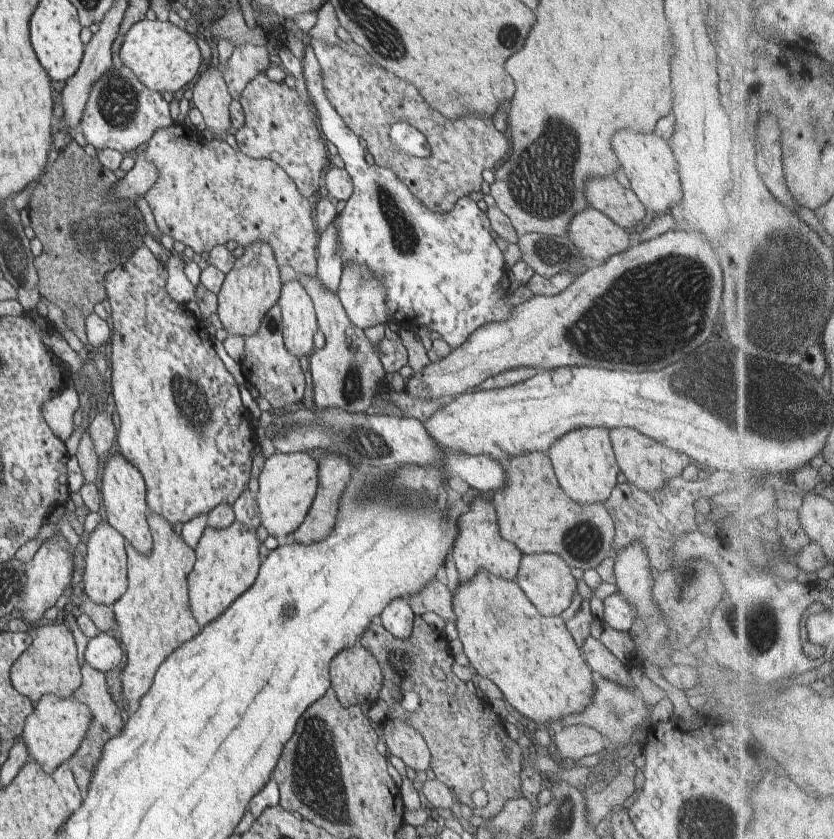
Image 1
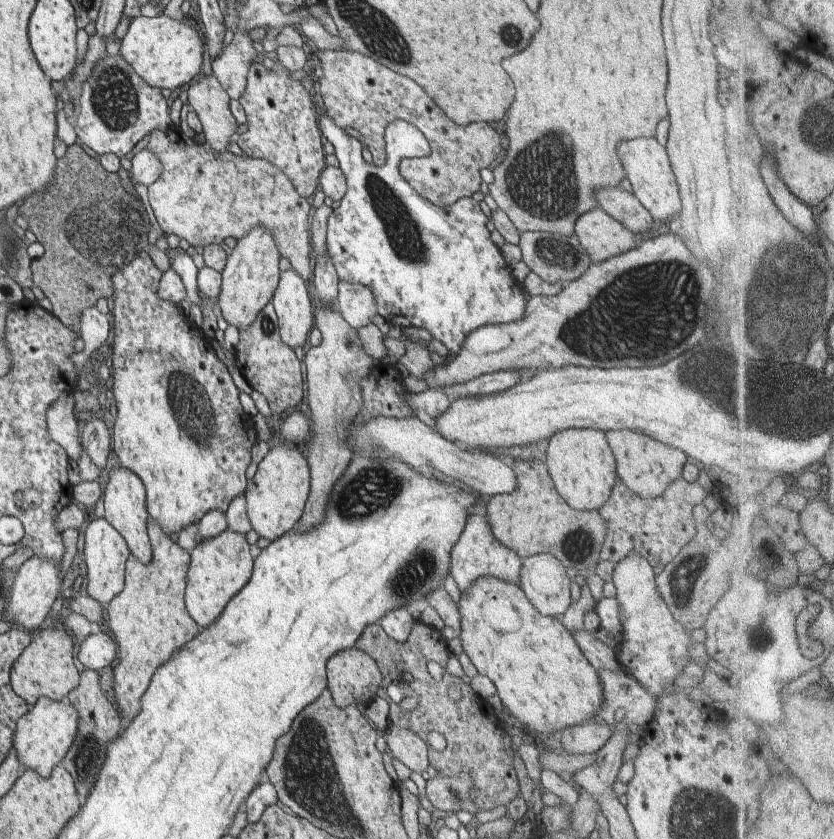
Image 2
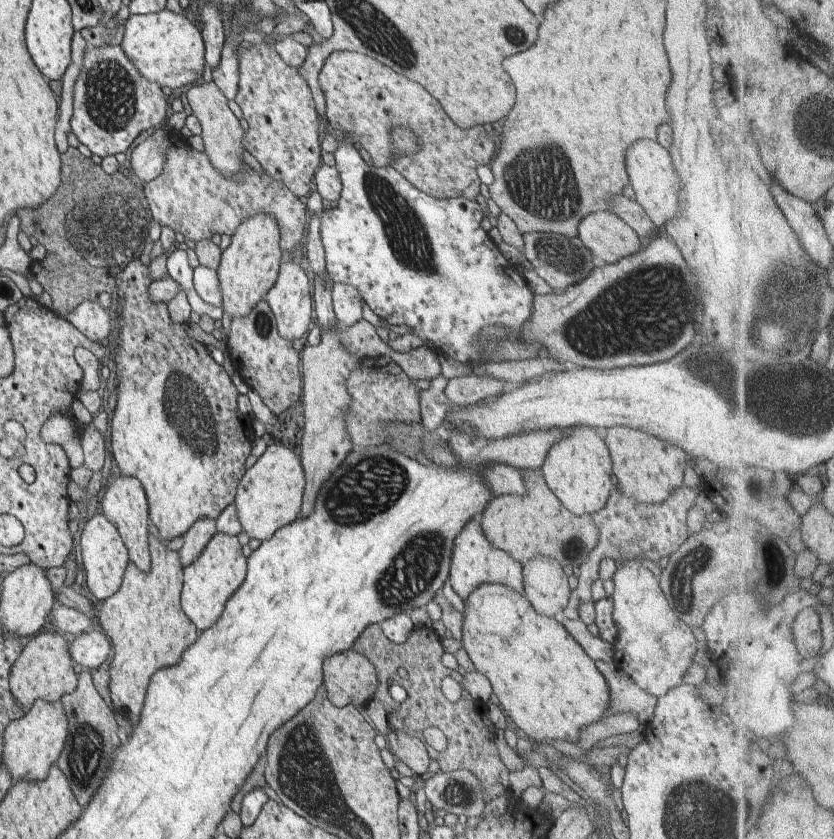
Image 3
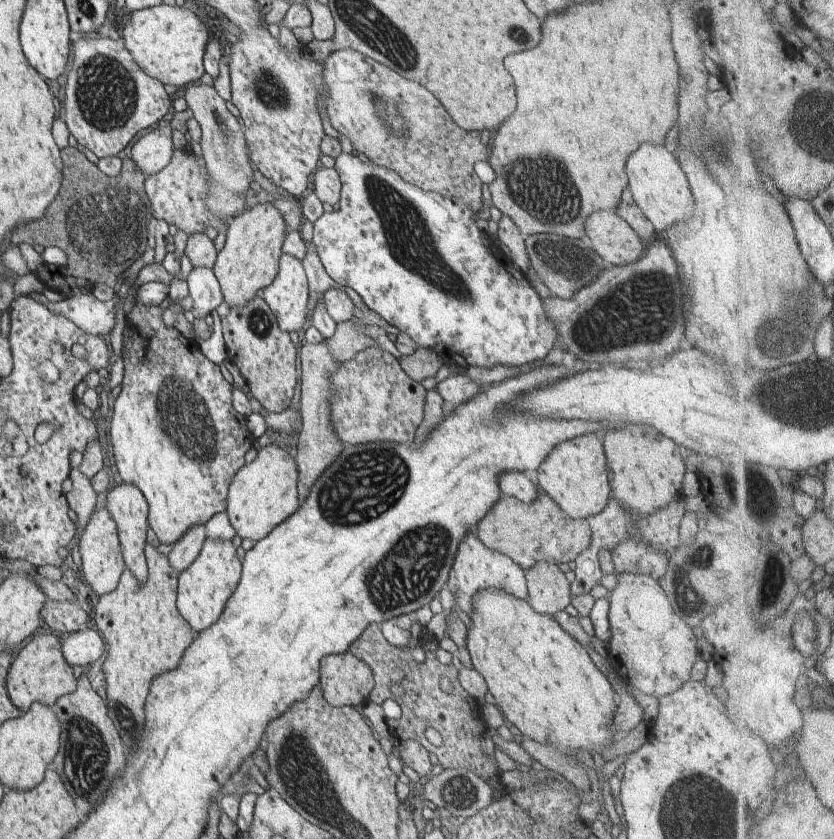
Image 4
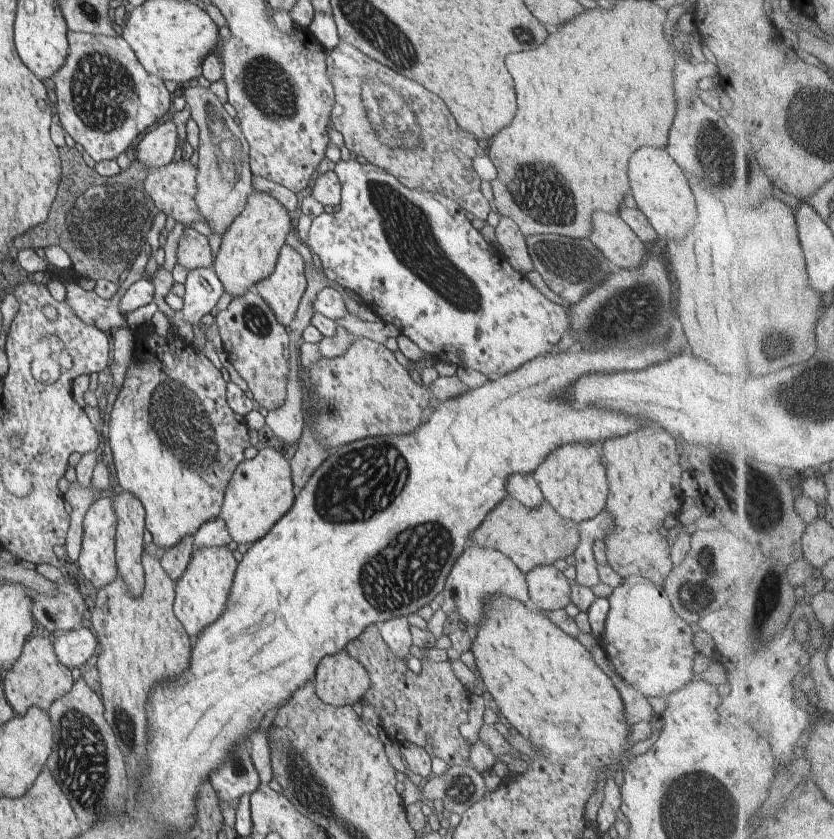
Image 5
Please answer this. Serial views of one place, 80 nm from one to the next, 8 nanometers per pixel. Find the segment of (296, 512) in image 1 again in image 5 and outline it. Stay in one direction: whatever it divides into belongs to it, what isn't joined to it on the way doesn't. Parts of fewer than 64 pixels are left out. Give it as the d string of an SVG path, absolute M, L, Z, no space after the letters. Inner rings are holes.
M264 447L254 458L246 459L236 467L229 480L219 516L224 519L228 532L238 544L252 544L260 540L291 509L296 494L292 489L293 476L289 462L281 452L273 447Z

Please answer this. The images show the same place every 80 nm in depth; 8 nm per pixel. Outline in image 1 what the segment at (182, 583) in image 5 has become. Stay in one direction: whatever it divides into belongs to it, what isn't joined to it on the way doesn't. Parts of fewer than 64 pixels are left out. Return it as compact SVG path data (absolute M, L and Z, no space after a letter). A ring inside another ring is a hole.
M235 520L230 526L215 529L208 525L197 544L195 563L188 575L189 601L194 618L204 628L209 622L216 620L241 594L244 594L256 580L261 567L260 546L255 528L248 528L244 523Z

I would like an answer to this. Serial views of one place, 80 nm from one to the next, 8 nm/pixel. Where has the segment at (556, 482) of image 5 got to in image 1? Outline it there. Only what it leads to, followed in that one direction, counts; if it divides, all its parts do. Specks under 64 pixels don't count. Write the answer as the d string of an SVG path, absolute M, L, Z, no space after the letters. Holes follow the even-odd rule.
M580 427L562 435L548 450L560 486L579 504L605 502L622 478L620 467L616 464L609 431L607 428Z

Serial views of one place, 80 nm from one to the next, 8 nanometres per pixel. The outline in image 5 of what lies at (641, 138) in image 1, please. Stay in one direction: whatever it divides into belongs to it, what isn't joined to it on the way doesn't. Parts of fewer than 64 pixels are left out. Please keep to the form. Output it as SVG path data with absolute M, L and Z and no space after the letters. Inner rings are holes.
M644 146L630 158L628 168L630 194L634 197L638 209L646 216L654 231L658 234L660 245L664 242L683 239L688 230L694 226L696 210L692 190L680 166L670 160L670 154L662 148ZM674 238L674 240L672 240Z

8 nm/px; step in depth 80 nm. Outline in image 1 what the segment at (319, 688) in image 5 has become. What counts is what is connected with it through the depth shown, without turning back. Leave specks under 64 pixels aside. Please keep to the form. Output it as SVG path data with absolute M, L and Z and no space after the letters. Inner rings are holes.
M360 642L342 649L330 665L331 687L344 707L367 704L378 700L384 682L377 658Z

